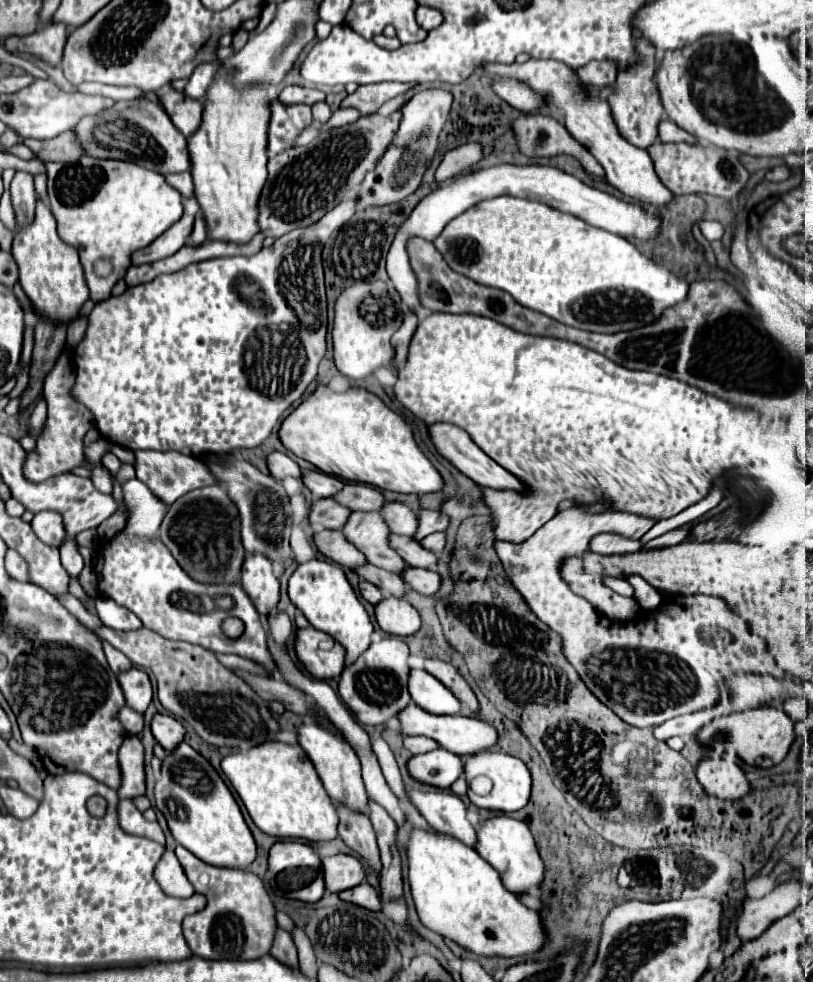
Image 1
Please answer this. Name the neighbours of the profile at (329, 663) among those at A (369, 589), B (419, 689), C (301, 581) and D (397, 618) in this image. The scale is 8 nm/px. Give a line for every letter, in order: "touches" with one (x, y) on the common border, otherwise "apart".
A: apart
B: apart
C: touches (333, 638)
D: apart

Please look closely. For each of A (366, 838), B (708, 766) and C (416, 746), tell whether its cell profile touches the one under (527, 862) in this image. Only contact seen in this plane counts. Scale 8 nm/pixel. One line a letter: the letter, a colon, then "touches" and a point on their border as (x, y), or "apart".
A: apart
B: apart
C: apart

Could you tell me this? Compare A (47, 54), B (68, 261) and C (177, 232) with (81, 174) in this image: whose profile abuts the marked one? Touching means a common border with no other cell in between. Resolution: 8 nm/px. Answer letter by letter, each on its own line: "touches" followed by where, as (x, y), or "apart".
A: apart
B: touches (70, 245)
C: touches (159, 235)

